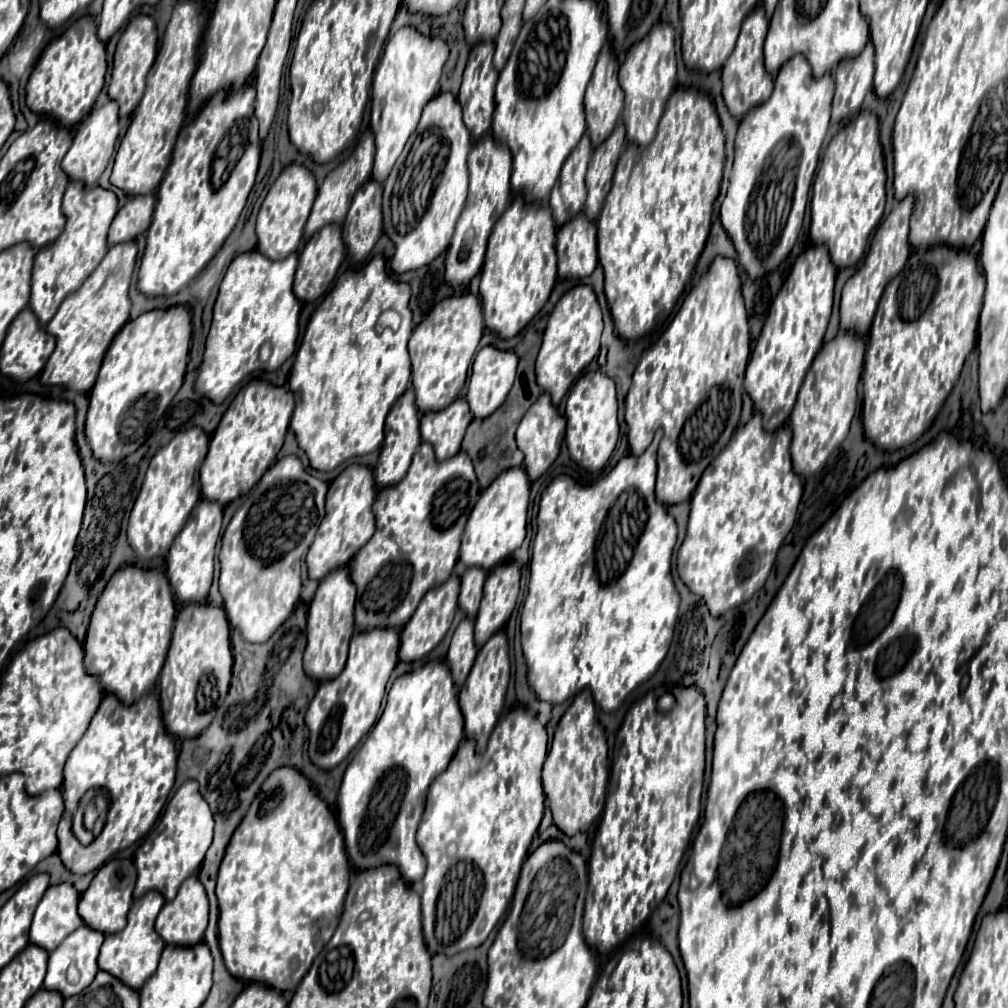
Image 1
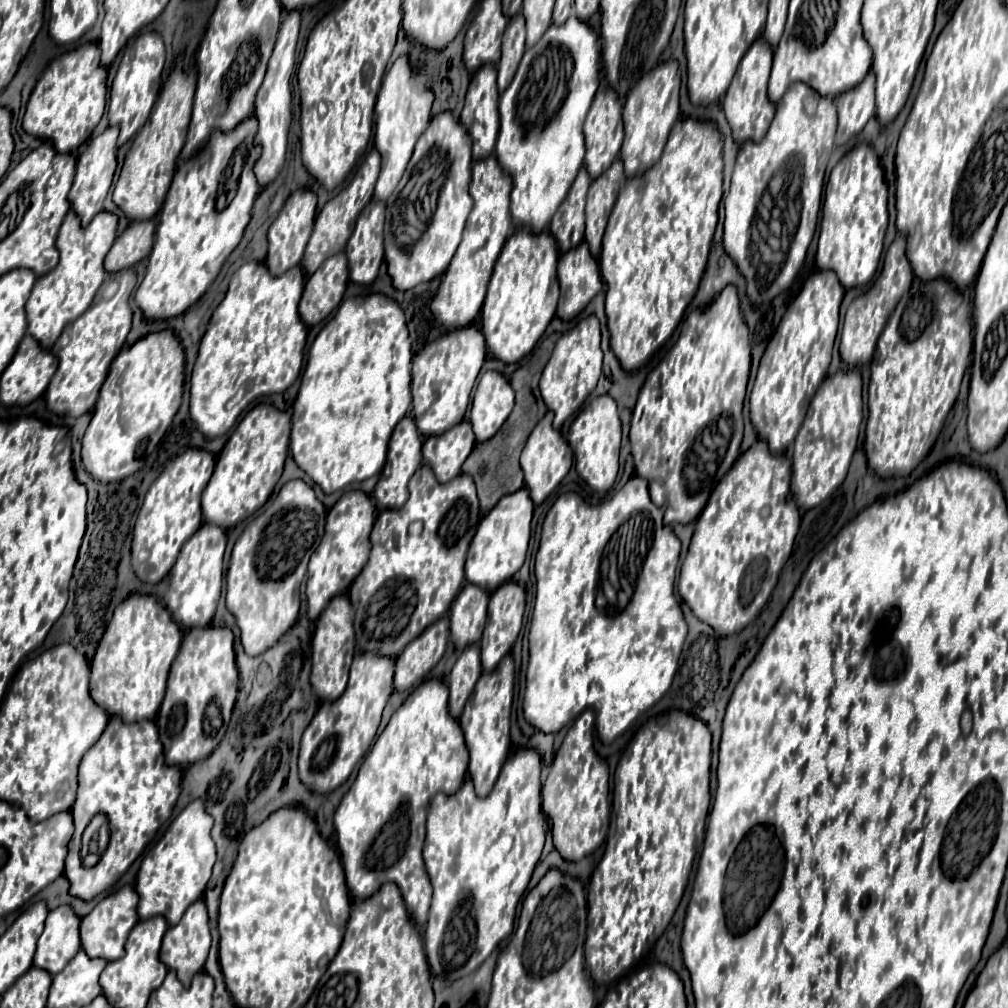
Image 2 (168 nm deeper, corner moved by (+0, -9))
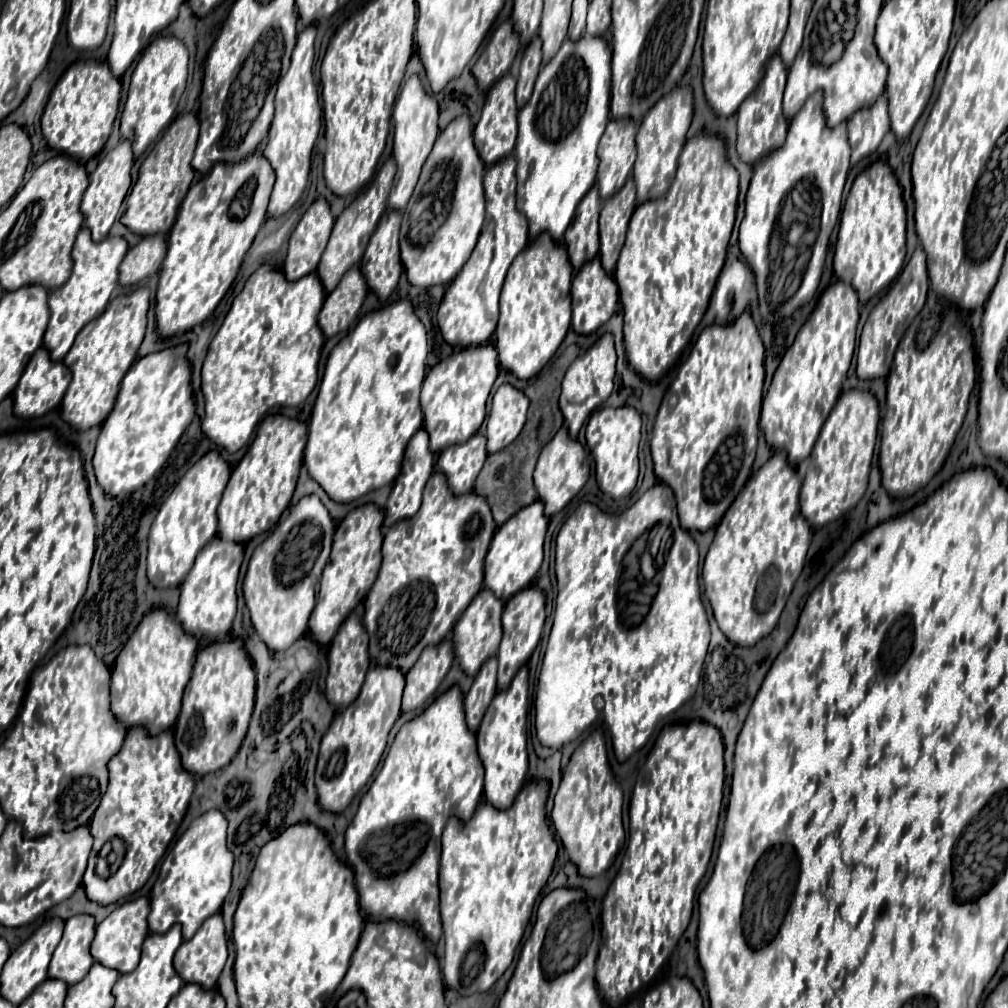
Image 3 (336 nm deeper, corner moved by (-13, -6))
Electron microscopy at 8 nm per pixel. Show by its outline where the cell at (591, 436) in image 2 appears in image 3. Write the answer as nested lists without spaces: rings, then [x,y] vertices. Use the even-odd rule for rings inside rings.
[[[599,408],[587,422],[587,446],[595,460],[595,474],[599,488],[611,498],[627,498],[639,478],[639,442],[641,442],[641,416],[635,408]]]

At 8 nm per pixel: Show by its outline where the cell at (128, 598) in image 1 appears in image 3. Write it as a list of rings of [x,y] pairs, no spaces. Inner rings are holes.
[[[163,608],[147,614],[113,666],[111,712],[115,718],[127,728],[145,728],[149,736],[159,736],[161,732],[169,730],[179,716],[181,696],[191,678],[197,646],[197,640],[187,636],[175,618]]]

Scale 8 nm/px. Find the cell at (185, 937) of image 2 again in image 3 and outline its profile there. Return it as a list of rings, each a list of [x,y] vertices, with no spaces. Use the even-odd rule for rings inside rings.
[[[215,914],[203,922],[199,932],[189,942],[183,942],[179,946],[175,960],[173,960],[173,966],[185,984],[199,984],[203,990],[213,990],[217,986],[217,978],[223,972],[225,962],[227,962],[225,926],[223,926],[221,916]]]

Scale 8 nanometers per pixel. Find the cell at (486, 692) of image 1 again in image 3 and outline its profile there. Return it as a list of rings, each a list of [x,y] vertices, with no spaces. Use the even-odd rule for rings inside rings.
[[[523,666],[513,678],[511,686],[493,698],[477,732],[479,758],[483,760],[485,766],[485,802],[489,802],[497,810],[507,810],[515,802],[515,796],[521,792],[527,780],[529,770],[527,704],[529,704],[529,674],[527,666]]]

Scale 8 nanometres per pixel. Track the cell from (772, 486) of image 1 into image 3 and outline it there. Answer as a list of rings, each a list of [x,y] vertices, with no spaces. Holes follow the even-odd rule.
[[[777,452],[763,468],[759,468],[759,472],[749,478],[743,492],[735,498],[735,502],[717,526],[715,540],[707,552],[703,566],[705,594],[713,606],[713,614],[721,632],[737,646],[755,646],[761,638],[773,632],[793,590],[793,584],[805,566],[805,556],[811,542],[811,528],[805,526],[805,520],[793,522],[795,514],[799,512],[799,490],[801,480],[795,468],[787,462],[787,456],[783,456],[783,452]]]

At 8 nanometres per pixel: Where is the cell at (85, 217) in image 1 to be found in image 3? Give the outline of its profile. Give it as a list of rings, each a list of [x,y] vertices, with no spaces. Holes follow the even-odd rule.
[[[81,228],[73,246],[73,272],[71,278],[57,290],[49,292],[49,326],[43,336],[43,348],[51,354],[51,360],[63,362],[69,348],[73,346],[75,336],[85,324],[105,312],[109,298],[117,286],[119,264],[127,254],[127,242],[123,238],[107,238],[103,244],[91,242],[87,228]]]

